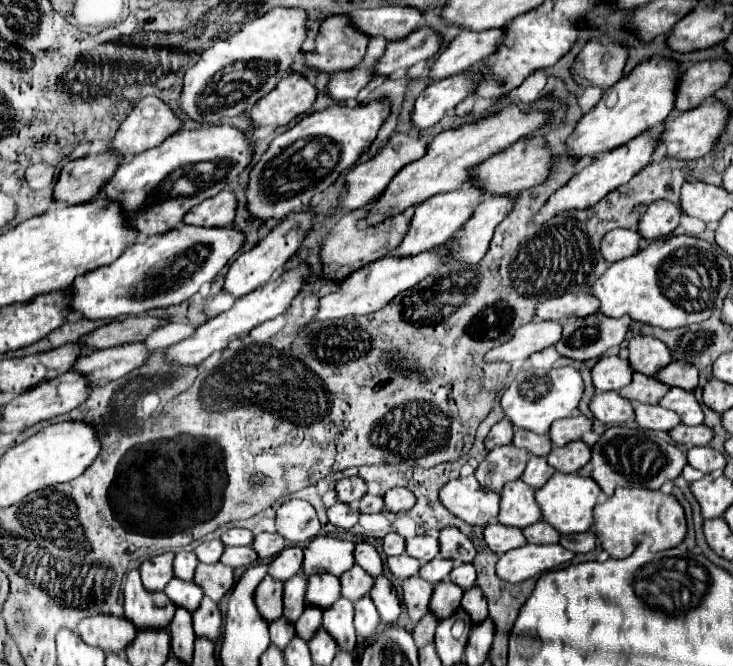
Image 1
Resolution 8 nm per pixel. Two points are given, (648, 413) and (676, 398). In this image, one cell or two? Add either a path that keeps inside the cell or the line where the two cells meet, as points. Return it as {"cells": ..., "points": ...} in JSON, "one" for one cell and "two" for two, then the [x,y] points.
{"cells":"two","points":[[660,403],[660,406],[668,408],[668,410],[673,410],[674,412],[677,412],[680,415],[681,423]]}

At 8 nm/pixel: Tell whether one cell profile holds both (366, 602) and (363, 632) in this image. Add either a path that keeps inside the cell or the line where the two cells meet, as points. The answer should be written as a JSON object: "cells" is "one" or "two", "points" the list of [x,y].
{"cells":"one","points":[[369,625]]}

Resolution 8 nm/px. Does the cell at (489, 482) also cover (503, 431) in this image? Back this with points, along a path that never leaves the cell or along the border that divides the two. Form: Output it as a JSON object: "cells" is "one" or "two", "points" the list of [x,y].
{"cells":"two","points":[[487,451],[493,450],[496,446],[512,443]]}

